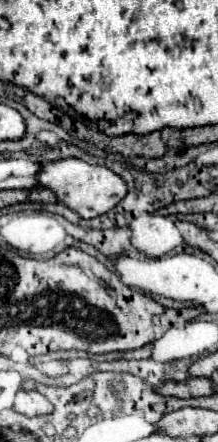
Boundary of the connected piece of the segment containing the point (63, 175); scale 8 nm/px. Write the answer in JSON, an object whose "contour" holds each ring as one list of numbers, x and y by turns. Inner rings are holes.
{"contour":[[61,159,57,163,45,163,39,171,39,183,51,189,61,203,65,203,83,219,93,219,111,211,127,195,127,183,115,171,103,165,89,165,81,159]]}

